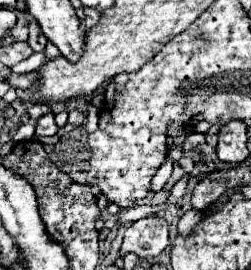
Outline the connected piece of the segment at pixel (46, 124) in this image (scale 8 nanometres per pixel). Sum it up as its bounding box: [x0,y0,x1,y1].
[36,113,58,137]

